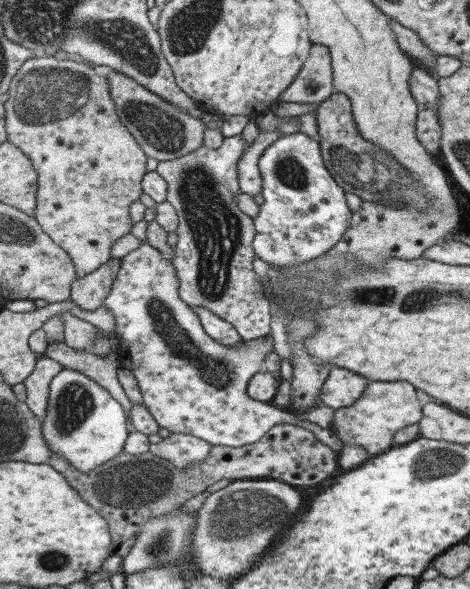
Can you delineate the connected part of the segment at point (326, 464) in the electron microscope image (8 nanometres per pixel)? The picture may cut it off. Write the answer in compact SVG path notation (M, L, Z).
M285 423L272 426L253 444L212 446L201 462L191 463L185 472L149 451L138 455L121 452L89 472L79 472L58 454L51 453L46 463L60 472L69 486L106 520L110 532L108 552L123 556L132 547L131 542L136 540L137 529L148 522L150 516L163 516L171 512L175 506L182 506L182 502L193 498L213 482L267 478L292 487L314 487L337 470L337 458L338 455L318 442L309 430Z

